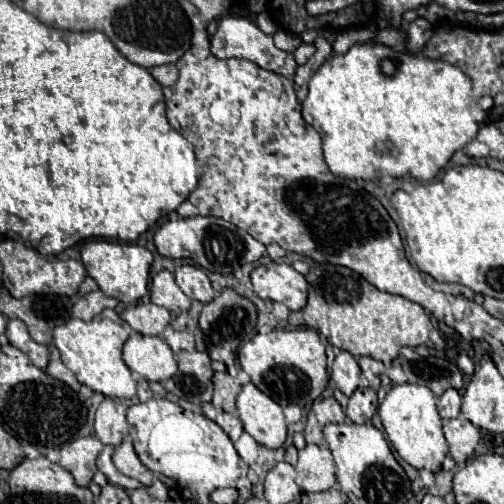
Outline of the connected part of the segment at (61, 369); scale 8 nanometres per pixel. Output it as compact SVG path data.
M49 346L49 350L51 350L51 360L49 360L45 372L47 372L49 376L55 376L57 380L63 380L63 382L69 384L75 392L79 392L79 386L81 386L81 384L77 382L75 374L61 362L61 358L59 358L59 350L57 350L55 346Z

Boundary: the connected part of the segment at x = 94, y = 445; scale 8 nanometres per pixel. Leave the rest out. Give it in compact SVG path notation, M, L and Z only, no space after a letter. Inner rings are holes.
M95 436L77 438L73 442L63 444L59 464L69 470L79 486L89 486L93 474L97 472L97 456L103 450L103 444Z

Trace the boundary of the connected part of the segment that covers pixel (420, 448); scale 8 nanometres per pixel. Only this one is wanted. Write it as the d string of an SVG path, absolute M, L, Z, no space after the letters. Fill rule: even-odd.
M395 384L379 406L379 416L389 442L397 454L415 468L437 472L447 454L447 440L441 432L441 416L437 412L435 394L421 384Z

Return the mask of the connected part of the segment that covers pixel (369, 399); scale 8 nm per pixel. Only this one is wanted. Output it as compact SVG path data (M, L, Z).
M357 388L347 404L347 418L355 424L365 424L377 412L377 392L373 388Z

